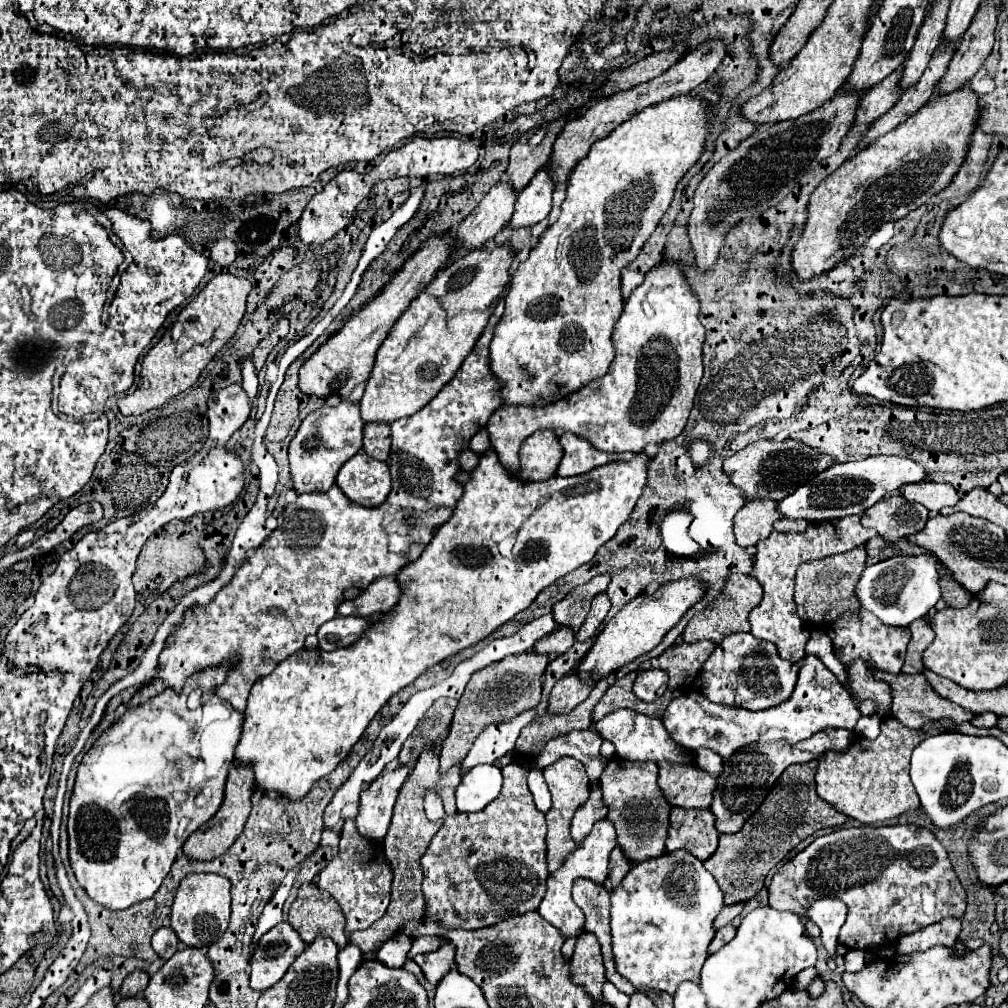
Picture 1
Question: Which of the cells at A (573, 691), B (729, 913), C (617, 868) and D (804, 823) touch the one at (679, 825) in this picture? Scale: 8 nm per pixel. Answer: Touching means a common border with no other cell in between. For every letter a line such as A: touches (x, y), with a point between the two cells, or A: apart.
A: apart
B: apart
C: apart
D: touches (715, 850)

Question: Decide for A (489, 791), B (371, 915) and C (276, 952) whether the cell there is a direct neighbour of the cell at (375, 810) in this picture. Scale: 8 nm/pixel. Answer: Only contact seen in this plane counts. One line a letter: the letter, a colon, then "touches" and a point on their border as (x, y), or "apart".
A: apart
B: touches (362, 834)
C: apart

